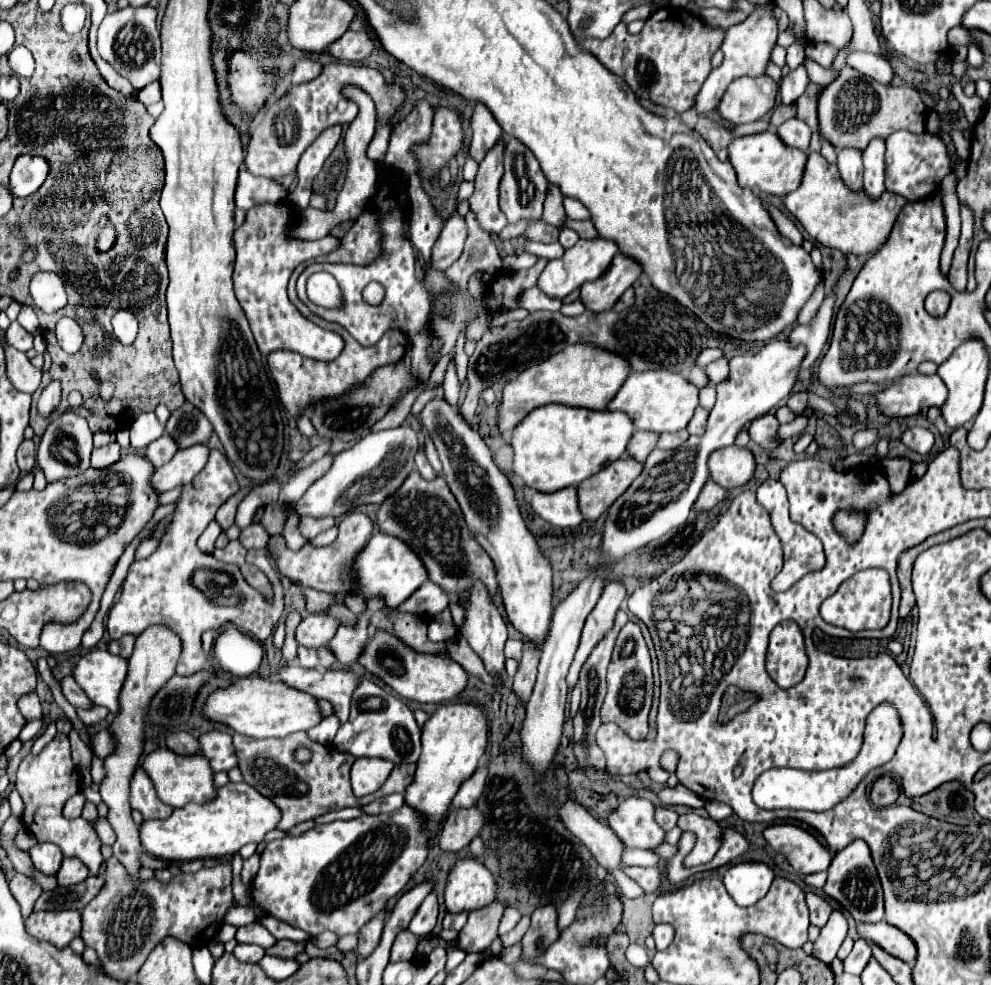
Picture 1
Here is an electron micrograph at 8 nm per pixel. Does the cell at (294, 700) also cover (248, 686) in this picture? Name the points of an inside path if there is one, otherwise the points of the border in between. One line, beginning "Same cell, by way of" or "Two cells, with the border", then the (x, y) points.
Same cell, by way of (269, 705)

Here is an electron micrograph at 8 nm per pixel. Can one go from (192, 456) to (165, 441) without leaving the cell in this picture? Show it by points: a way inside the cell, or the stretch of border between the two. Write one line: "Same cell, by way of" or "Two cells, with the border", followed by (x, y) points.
Two cells, with the border (156, 468), (162, 467), (163, 465), (165, 465), (165, 463), (171, 461), (171, 459), (173, 459), (173, 457), (180, 451), (180, 449)

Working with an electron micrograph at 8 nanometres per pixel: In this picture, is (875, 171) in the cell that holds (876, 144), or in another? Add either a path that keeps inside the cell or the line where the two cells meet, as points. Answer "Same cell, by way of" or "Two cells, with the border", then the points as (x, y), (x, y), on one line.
Same cell, by way of (872, 158)

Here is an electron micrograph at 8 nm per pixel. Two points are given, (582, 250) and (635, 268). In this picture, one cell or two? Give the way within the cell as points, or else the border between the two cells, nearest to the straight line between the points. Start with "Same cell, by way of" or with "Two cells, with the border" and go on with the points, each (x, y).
Two cells, with the border (581, 290), (583, 283), (595, 281), (595, 279), (599, 279), (601, 275), (604, 275), (613, 257), (618, 252)

